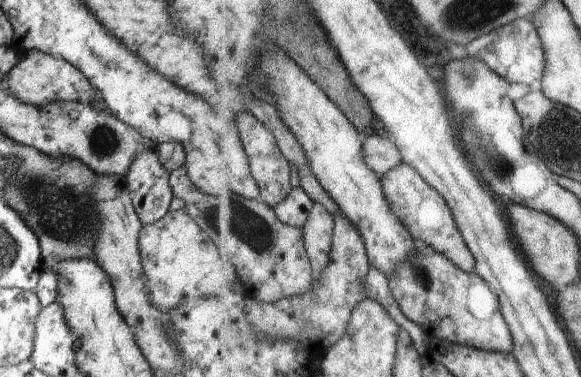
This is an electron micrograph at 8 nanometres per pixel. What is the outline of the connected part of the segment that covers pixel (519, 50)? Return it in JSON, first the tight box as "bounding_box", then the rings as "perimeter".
{"bounding_box":[464,17,548,84],"perimeter":[[[523,17],[505,26],[496,28],[493,32],[482,36],[472,42],[464,52],[471,56],[482,58],[489,66],[496,70],[501,76],[508,78],[514,84],[537,82],[537,79],[545,76],[548,67],[546,50],[542,44],[542,38],[533,18]]]}

